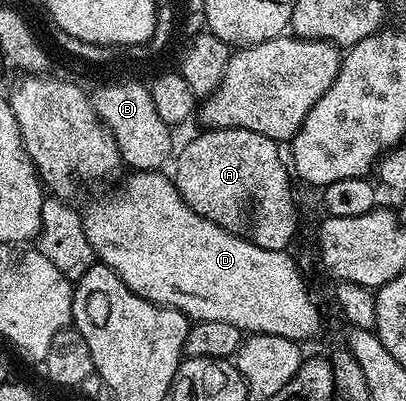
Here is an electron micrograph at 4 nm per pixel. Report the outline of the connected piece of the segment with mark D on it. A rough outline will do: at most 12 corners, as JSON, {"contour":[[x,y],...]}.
{"contour":[[161,169],[81,212],[95,259],[191,320],[312,337],[289,253],[200,216]]}

